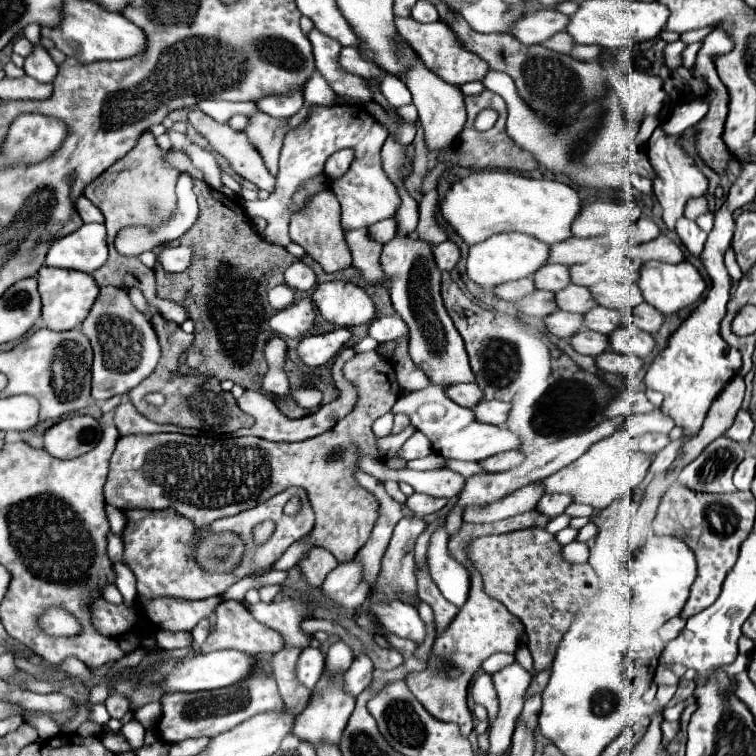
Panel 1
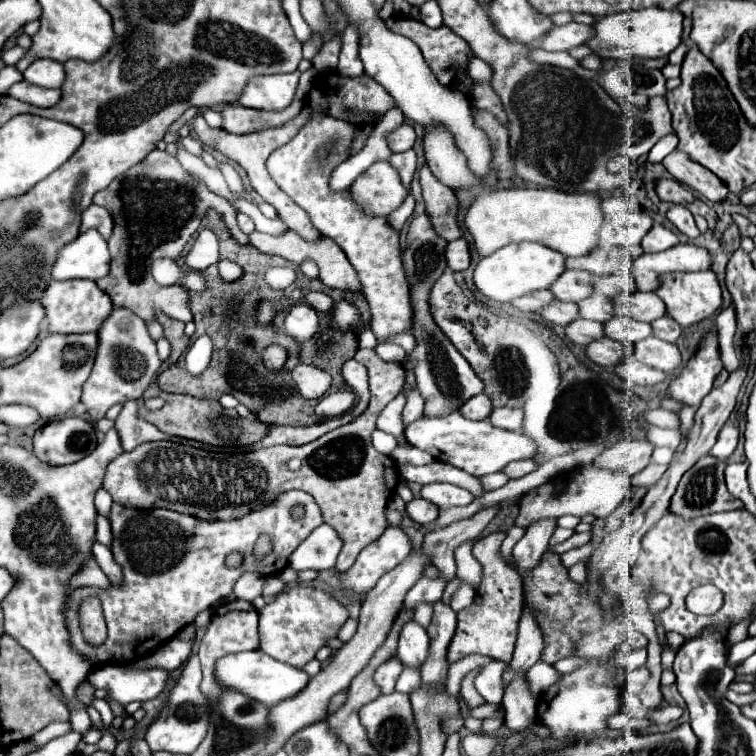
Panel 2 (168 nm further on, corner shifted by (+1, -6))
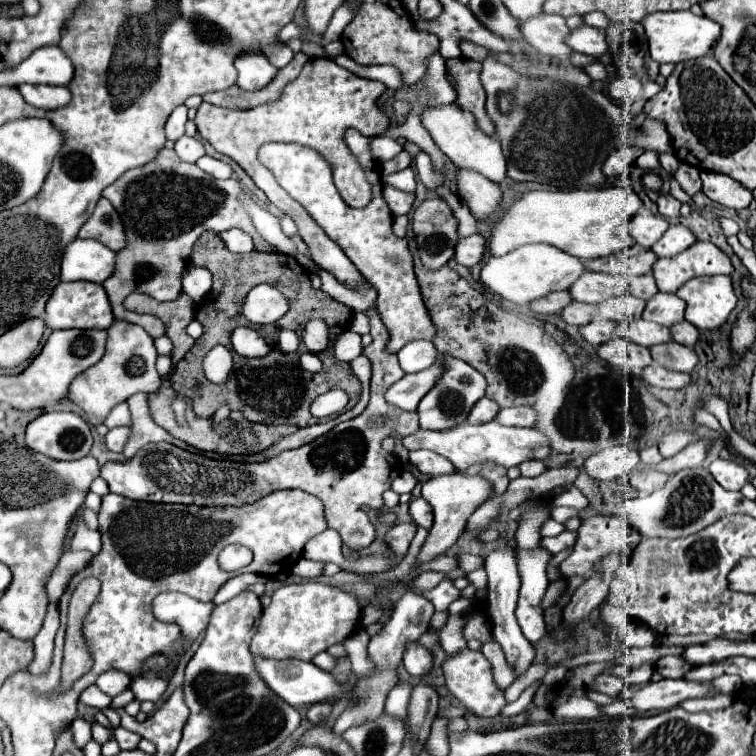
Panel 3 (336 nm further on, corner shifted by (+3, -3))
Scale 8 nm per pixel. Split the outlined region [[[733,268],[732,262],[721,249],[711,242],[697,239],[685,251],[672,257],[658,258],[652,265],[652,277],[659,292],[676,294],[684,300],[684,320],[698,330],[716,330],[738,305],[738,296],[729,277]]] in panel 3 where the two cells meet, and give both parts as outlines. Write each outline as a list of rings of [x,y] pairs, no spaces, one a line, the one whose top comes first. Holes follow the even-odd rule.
[[[697,239],[685,251],[672,257],[658,258],[652,265],[652,277],[659,292],[675,294],[680,286],[694,277],[729,275],[734,266],[716,245]]]
[[[729,275],[694,277],[684,282],[675,292],[686,305],[684,320],[698,330],[716,330],[729,318],[738,305]]]

